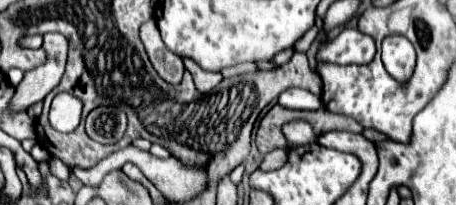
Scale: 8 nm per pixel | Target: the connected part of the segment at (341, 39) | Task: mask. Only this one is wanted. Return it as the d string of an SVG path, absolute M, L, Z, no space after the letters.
M344 27L334 39L326 39L318 53L316 63L336 63L336 65L362 65L370 63L376 53L372 37L366 37L358 29Z

